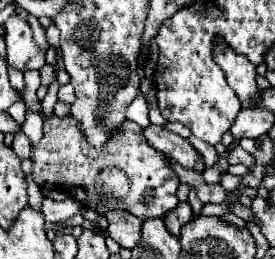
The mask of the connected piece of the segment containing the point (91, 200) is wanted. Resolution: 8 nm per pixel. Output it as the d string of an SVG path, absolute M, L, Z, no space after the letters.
M72 116L68 118L44 118L44 138L32 146L32 176L38 184L42 182L52 182L56 188L66 190L70 196L74 196L76 200L80 200L86 208L88 204L92 208L100 208L102 210L126 210L138 218L162 218L168 210L172 210L178 204L176 198L176 190L180 186L180 180L176 176L176 172L172 170L172 166L166 162L168 158L154 150L146 136L144 136L144 128L140 128L134 122L126 122L122 124L122 128L118 128L118 132L114 134L114 140L110 140L110 144L106 144L106 148L96 150L90 148L86 144L86 140L82 140L82 134L78 132L78 124Z

